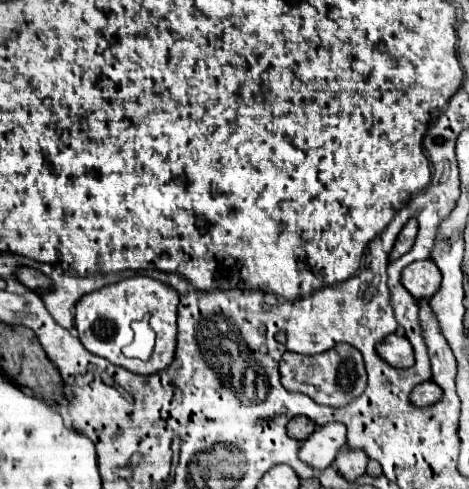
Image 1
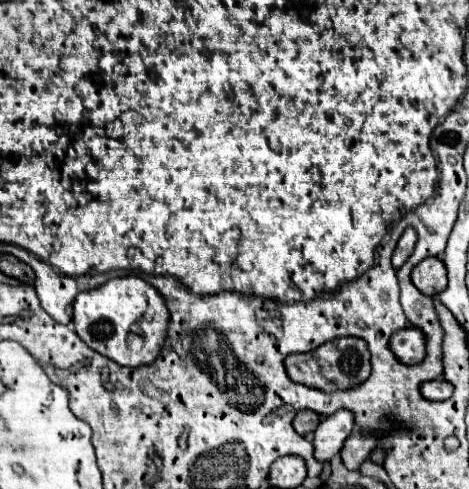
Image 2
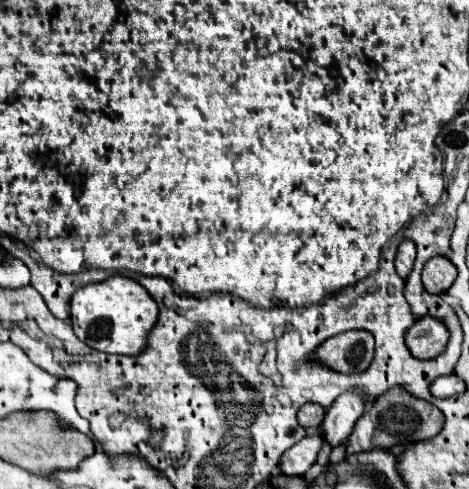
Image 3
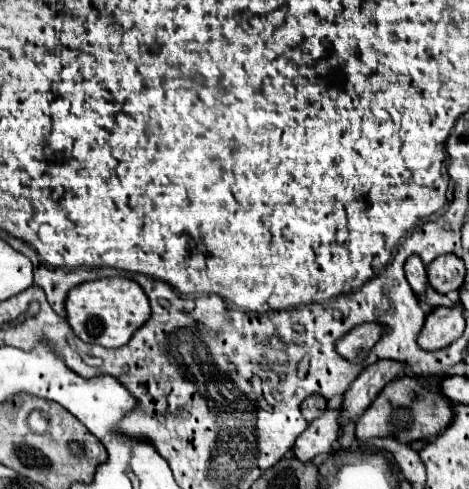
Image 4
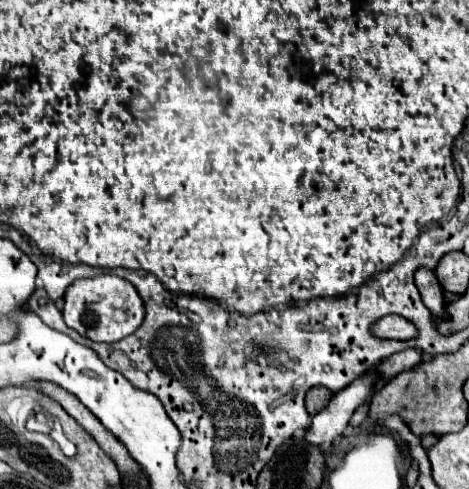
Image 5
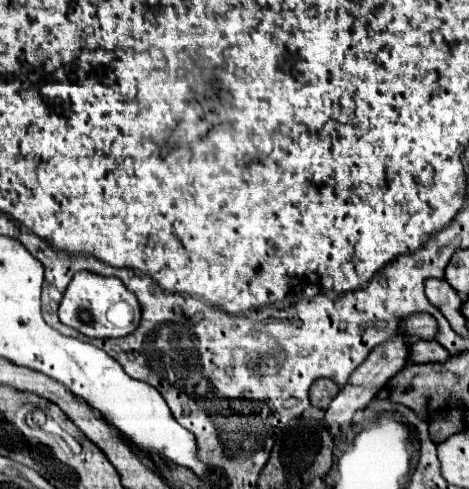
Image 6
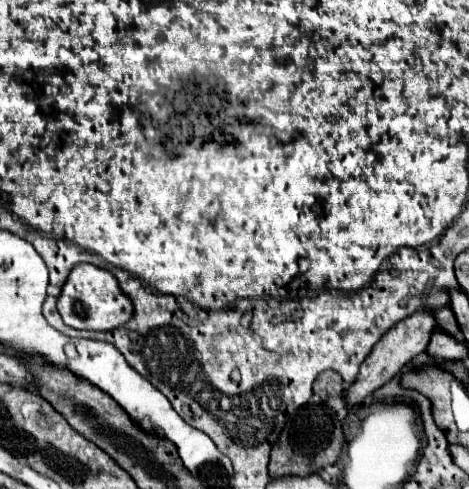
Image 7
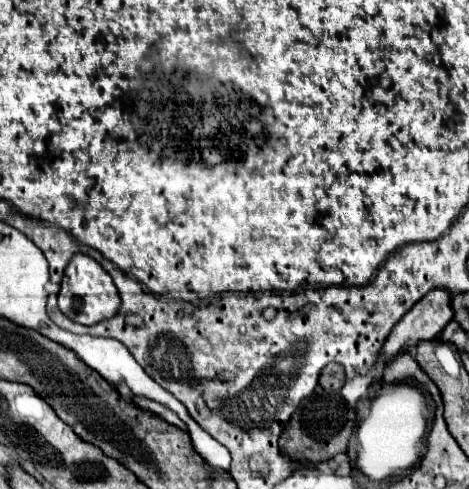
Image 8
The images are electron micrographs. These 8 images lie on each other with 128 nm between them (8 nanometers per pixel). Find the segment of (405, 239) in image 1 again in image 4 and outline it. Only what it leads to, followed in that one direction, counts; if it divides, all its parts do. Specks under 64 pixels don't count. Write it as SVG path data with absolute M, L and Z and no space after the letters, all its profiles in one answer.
M414 254L414 256L410 256L410 258L406 260L406 264L404 264L404 274L406 274L406 280L408 280L410 288L412 288L416 294L424 292L428 280L426 280L426 268L424 268L420 256Z

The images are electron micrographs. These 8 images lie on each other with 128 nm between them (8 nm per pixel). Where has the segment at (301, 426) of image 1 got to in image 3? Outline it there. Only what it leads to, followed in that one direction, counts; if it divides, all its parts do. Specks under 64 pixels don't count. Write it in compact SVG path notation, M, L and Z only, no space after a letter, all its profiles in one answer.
M304 404L298 410L298 422L304 428L310 428L310 426L318 428L322 424L322 418L324 418L324 408L320 408L318 404Z

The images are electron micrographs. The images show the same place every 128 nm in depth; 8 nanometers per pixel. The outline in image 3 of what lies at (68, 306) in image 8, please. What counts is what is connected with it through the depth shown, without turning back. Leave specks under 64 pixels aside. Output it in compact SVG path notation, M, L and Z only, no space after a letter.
M110 276L104 282L88 284L74 292L70 320L74 324L74 334L90 348L98 350L100 342L100 352L138 356L146 348L150 330L158 322L158 304L140 282L128 276Z

